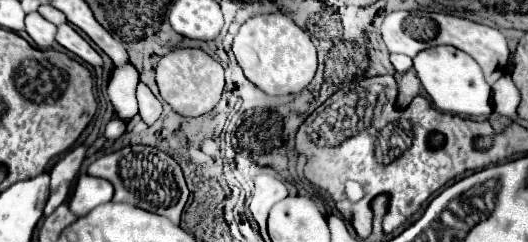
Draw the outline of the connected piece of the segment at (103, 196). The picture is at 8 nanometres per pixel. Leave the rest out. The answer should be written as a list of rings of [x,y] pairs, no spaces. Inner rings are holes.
[[[81,174],[77,178],[73,196],[69,200],[69,208],[79,218],[79,216],[85,216],[87,212],[91,212],[95,206],[109,202],[111,198],[113,198],[111,182],[89,176],[89,174]]]

